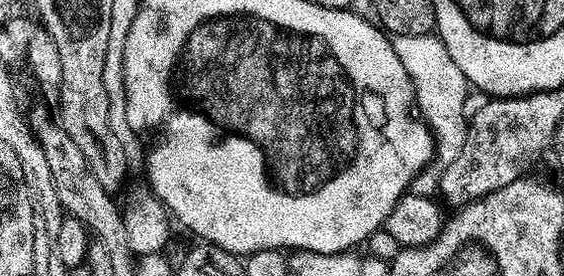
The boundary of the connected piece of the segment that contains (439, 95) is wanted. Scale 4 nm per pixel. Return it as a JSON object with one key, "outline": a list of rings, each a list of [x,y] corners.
{"outline":[[[436,59],[433,65],[408,65],[408,78],[412,81],[412,95],[415,108],[422,118],[431,139],[434,142],[434,159],[428,161],[424,169],[413,178],[410,193],[414,196],[431,198],[437,192],[440,180],[448,165],[458,159],[462,147],[466,143],[469,118],[464,117],[464,104],[468,101],[470,86],[468,81],[458,71],[453,61]]]}

